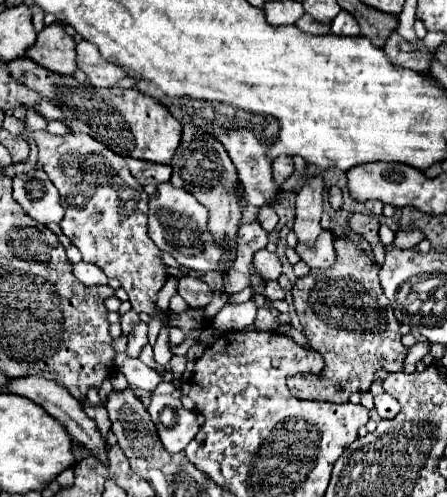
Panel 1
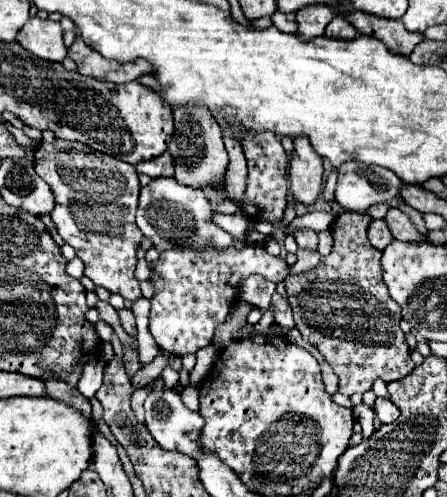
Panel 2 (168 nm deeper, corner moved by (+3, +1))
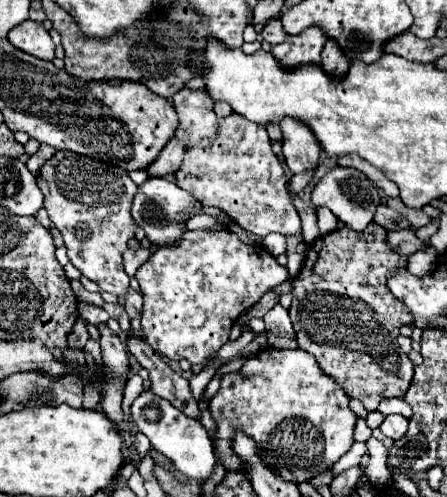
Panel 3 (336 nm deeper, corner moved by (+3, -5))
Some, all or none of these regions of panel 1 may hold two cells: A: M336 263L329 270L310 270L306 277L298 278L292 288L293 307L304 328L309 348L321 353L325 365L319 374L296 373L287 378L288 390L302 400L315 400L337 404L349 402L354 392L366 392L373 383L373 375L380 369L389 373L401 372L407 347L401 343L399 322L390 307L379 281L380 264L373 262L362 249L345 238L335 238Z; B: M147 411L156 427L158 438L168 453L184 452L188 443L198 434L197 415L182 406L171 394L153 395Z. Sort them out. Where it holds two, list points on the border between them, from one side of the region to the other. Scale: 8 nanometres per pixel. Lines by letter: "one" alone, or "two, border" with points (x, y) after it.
A: one
B: one

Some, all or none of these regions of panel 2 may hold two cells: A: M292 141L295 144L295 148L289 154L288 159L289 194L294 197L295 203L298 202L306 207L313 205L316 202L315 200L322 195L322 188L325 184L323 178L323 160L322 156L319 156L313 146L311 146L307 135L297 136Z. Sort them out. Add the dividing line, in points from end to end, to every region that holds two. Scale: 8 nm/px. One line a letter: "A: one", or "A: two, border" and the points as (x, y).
A: one

